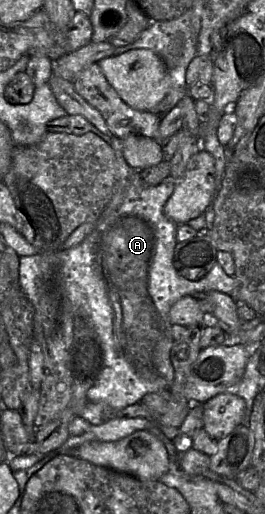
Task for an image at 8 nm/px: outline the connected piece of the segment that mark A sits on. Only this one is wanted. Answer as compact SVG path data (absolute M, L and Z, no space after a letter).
M139 171L129 179L126 199L114 211L102 214L96 227L78 245L67 250L42 252L30 256L20 256L19 286L35 309L39 291L48 282L53 282L63 292L74 315L84 319L98 334L103 352L104 368L96 383L87 392L91 402L104 403L115 410L142 402L151 393L169 390L175 369L171 361L171 350L175 343L169 321L172 305L185 295L195 292L219 291L232 297L240 282L235 275L227 275L216 261L209 272L198 280L180 276L173 266L173 253L178 224L164 214L164 206L174 191L176 180L168 175L155 186L146 185Z

